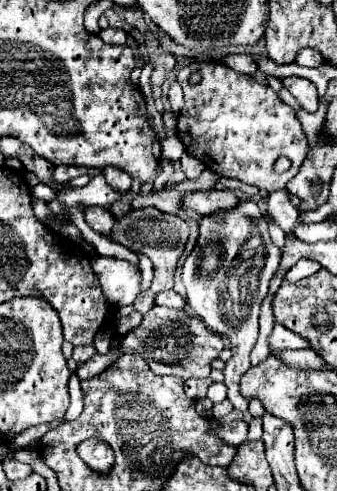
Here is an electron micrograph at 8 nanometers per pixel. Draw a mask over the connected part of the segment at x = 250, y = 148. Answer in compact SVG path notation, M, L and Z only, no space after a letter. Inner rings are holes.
M200 55L180 67L178 83L184 89L184 109L178 115L178 137L186 151L216 171L220 177L234 177L258 189L278 191L298 173L306 159L308 145L296 113L280 101L268 87L256 83L250 75L236 73L212 57ZM200 73L200 81L192 83L190 75ZM278 157L288 157L292 167L284 173L274 171Z

